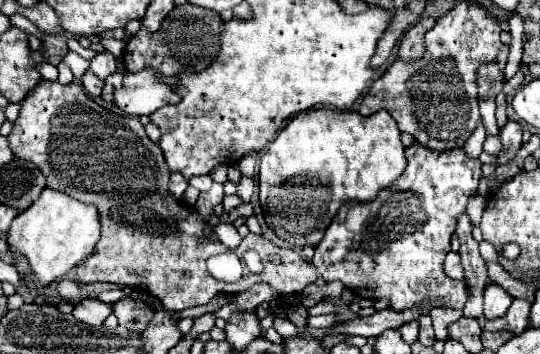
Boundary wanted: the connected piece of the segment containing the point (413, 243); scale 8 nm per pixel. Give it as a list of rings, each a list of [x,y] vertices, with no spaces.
[[[413,143],[405,149],[407,167],[399,181],[379,191],[377,199],[371,201],[371,213],[359,231],[349,231],[345,225],[345,217],[337,215],[329,225],[323,241],[315,249],[313,265],[325,281],[341,281],[349,291],[357,297],[379,299],[385,297],[393,311],[413,309],[423,305],[429,299],[447,299],[447,307],[461,309],[467,301],[465,283],[453,281],[443,271],[445,255],[451,251],[451,235],[455,233],[455,219],[465,213],[467,199],[477,193],[477,185],[481,179],[481,163],[479,159],[469,157],[463,147],[453,147],[447,151],[433,151],[419,143]]]

